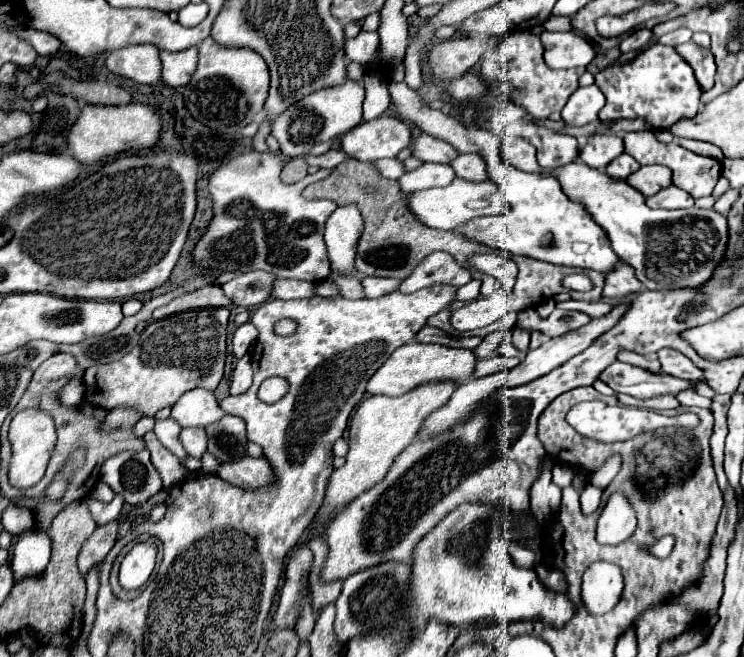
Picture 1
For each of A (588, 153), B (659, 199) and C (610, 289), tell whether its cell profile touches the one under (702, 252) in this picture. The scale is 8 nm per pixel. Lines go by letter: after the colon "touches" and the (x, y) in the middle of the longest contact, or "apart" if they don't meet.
A: touches (590, 166)
B: touches (664, 208)
C: touches (634, 272)

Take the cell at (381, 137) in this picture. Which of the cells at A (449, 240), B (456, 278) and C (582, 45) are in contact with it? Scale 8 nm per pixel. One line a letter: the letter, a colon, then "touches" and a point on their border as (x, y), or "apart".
A: touches (360, 160)
B: apart
C: apart

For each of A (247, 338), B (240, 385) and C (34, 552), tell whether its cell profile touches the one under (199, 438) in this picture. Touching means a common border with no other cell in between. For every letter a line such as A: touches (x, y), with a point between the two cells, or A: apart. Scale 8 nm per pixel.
A: apart
B: apart
C: apart

